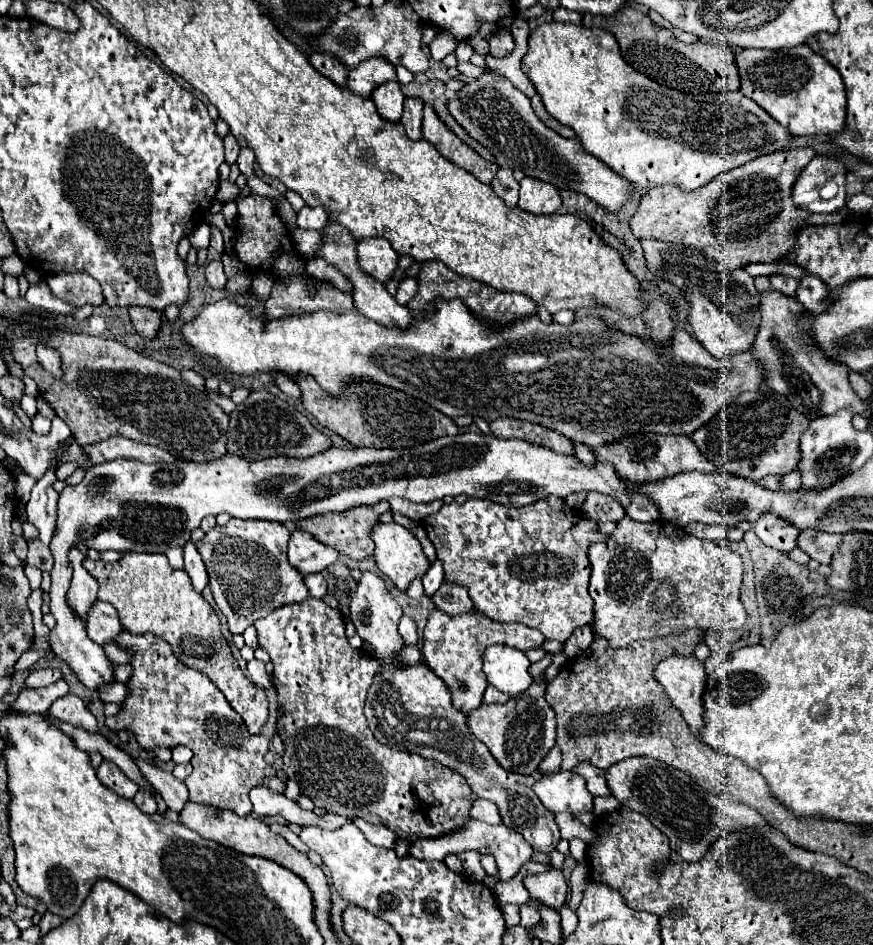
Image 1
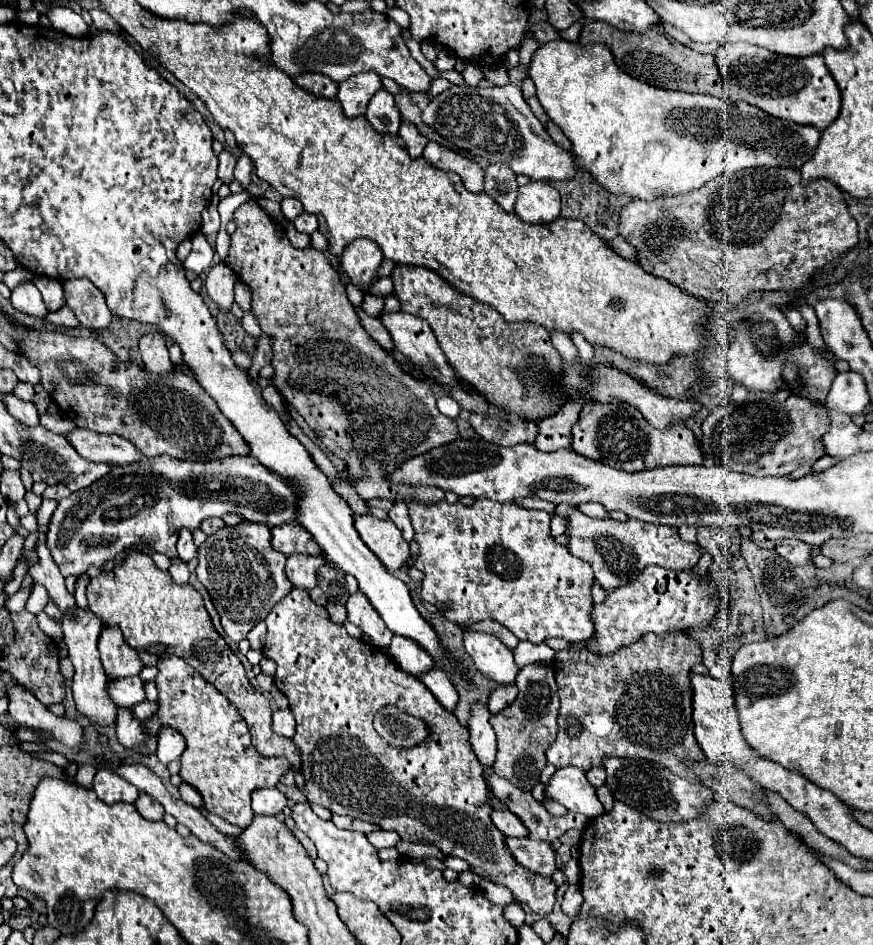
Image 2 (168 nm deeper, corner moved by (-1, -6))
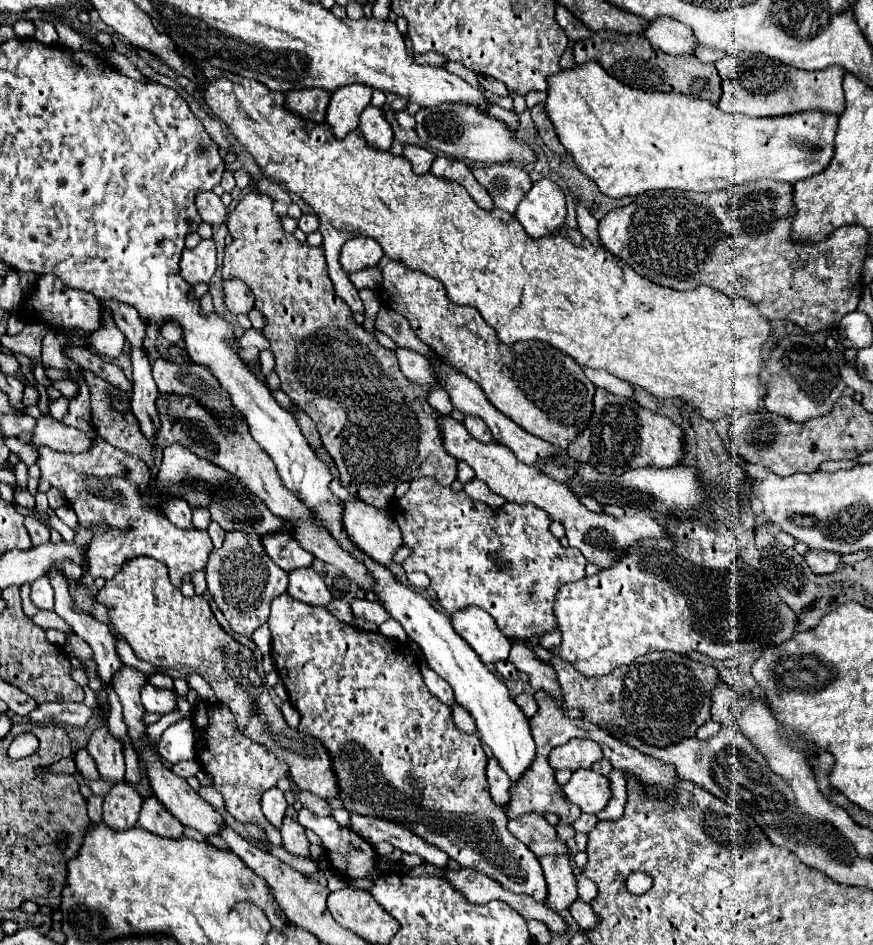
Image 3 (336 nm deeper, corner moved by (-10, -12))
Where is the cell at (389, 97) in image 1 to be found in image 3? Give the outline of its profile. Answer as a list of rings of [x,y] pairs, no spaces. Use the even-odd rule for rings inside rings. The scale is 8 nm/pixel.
[[[368,106],[362,116],[360,116],[360,124],[356,128],[360,132],[360,136],[364,138],[364,142],[376,150],[388,150],[392,144],[392,128],[390,124],[384,120],[382,108],[374,108]]]

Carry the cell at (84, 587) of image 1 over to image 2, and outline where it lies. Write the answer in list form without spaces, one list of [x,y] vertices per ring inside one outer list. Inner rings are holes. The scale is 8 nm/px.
[[[77,606],[77,614],[63,614],[63,640],[69,648],[69,660],[73,662],[73,668],[75,668],[71,688],[73,688],[77,710],[81,710],[81,714],[89,716],[97,724],[111,726],[115,722],[117,708],[113,706],[111,698],[105,694],[107,678],[105,678],[105,670],[101,666],[99,652],[97,652],[97,638],[99,638],[101,628],[103,628],[101,618],[97,618],[97,614],[93,614],[89,608],[83,610]]]

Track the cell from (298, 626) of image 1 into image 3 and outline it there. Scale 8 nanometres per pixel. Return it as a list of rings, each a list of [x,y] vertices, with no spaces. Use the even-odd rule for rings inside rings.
[[[288,594],[278,596],[272,602],[272,612],[270,612],[270,630],[272,630],[272,658],[274,658],[274,666],[278,676],[282,678],[290,702],[292,706],[298,710],[300,714],[300,724],[298,730],[304,734],[310,734],[318,740],[322,740],[322,744],[328,748],[328,752],[332,754],[332,762],[334,762],[334,772],[338,778],[338,786],[340,786],[340,800],[344,802],[344,808],[350,812],[358,812],[358,814],[366,814],[366,816],[378,816],[378,818],[386,818],[392,822],[398,822],[402,826],[406,826],[408,830],[416,832],[418,836],[422,836],[426,842],[434,844],[436,848],[444,850],[450,858],[454,858],[460,866],[478,870],[488,874],[490,878],[498,880],[506,890],[516,892],[516,894],[528,894],[538,902],[546,900],[546,880],[538,862],[538,856],[522,842],[518,842],[518,838],[508,830],[508,818],[504,814],[504,808],[496,806],[490,798],[488,792],[488,784],[486,784],[486,764],[488,758],[484,754],[482,742],[478,736],[472,734],[464,734],[454,726],[452,720],[452,712],[450,708],[446,708],[446,704],[442,704],[440,700],[436,700],[430,690],[426,688],[422,674],[420,674],[420,666],[418,666],[418,658],[412,652],[412,648],[406,642],[394,640],[394,638],[386,638],[380,632],[366,632],[366,630],[358,630],[354,626],[342,624],[340,620],[334,620],[334,616],[330,616],[330,612],[326,608],[314,608],[308,604],[302,604],[294,598],[290,598]]]

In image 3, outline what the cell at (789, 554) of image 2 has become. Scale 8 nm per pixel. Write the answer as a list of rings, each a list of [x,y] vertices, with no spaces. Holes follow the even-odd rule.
[[[810,550],[806,556],[806,564],[816,572],[816,574],[832,574],[840,568],[842,556],[826,550]]]

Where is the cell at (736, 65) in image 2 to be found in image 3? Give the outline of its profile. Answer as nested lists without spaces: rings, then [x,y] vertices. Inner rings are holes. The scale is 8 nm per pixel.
[[[742,52],[724,56],[716,62],[716,68],[718,76],[722,78],[722,98],[718,108],[724,112],[740,112],[748,116],[784,116],[802,110],[822,110],[834,114],[844,112],[842,80],[846,70],[838,66],[806,72],[762,54]]]

